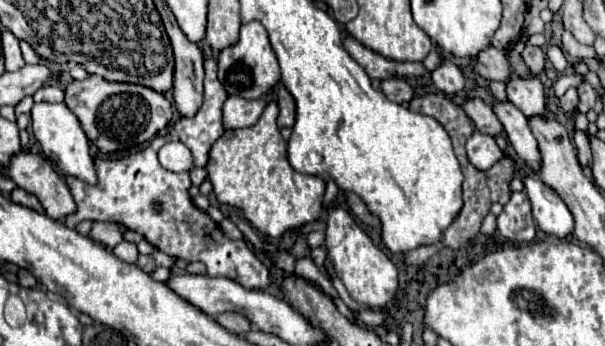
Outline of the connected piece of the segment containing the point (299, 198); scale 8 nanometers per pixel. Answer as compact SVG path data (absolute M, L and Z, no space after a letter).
M271 101L253 127L227 131L211 147L205 167L217 201L241 211L245 219L259 233L263 233L265 239L279 239L287 229L295 229L319 219L325 191L323 179L297 173L289 165L287 143L279 133L277 115L279 107L275 101Z

